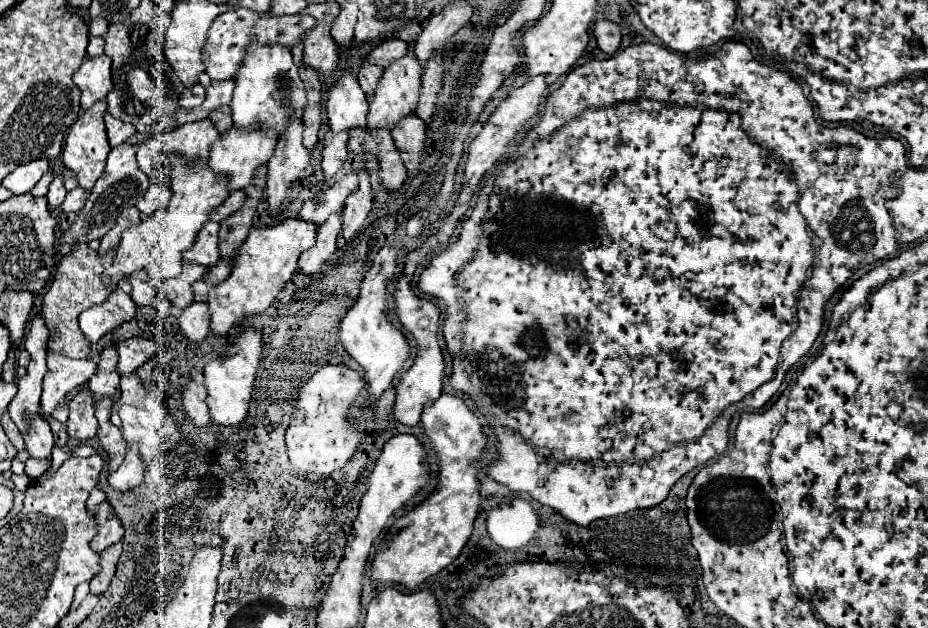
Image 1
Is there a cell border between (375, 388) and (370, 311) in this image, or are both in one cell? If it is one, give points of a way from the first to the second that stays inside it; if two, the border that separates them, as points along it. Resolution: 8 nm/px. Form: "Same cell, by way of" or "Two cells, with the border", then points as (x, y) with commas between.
Same cell, by way of (390, 368), (376, 334)

